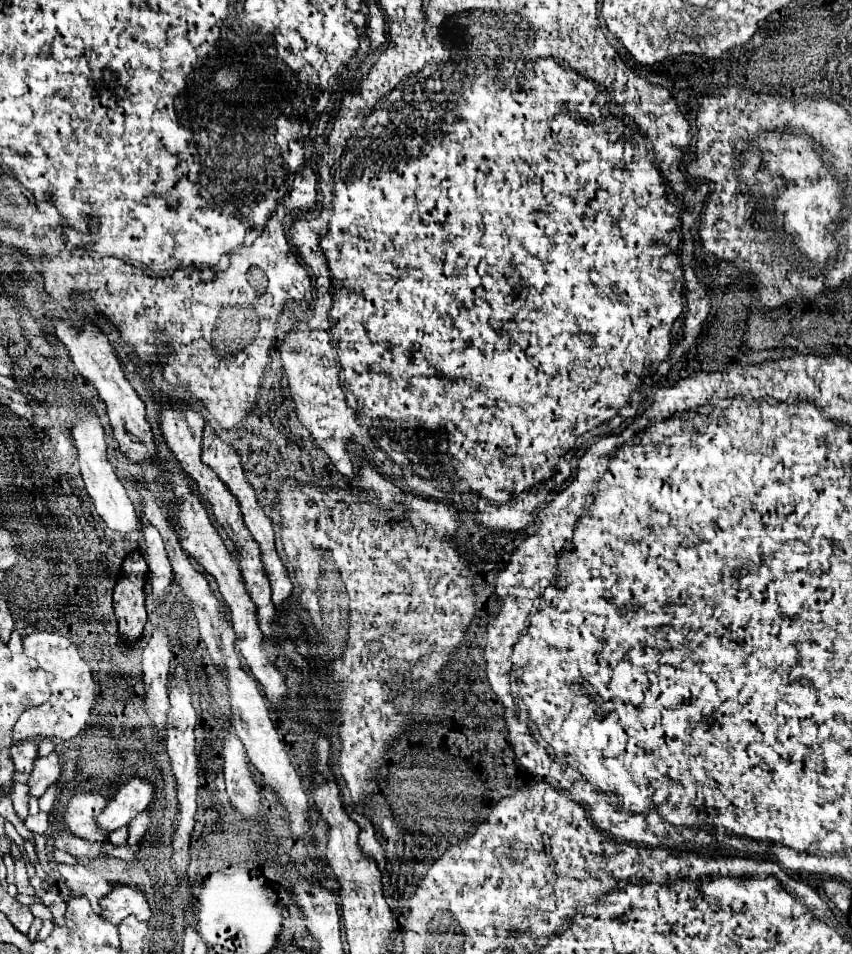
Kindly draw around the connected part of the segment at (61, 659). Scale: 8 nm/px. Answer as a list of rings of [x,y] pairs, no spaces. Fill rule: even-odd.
[[[32,633],[24,637],[24,653],[34,657],[40,665],[40,669],[48,671],[54,675],[54,683],[64,691],[64,699],[68,703],[68,739],[72,739],[74,735],[78,735],[86,721],[90,719],[92,713],[92,705],[96,701],[96,685],[92,679],[92,673],[88,669],[88,665],[84,663],[84,659],[80,657],[76,645],[58,635],[58,633]]]

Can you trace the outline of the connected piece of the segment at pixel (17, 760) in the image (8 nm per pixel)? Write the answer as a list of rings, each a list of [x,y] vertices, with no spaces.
[[[36,741],[14,743],[10,747],[10,759],[14,763],[14,769],[20,773],[30,773],[34,767],[34,761],[36,761],[36,751],[38,751]]]

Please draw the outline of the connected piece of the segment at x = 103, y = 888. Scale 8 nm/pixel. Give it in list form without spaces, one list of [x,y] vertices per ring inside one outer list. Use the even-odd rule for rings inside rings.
[[[58,865],[60,877],[64,881],[64,885],[70,889],[72,895],[84,895],[92,909],[96,913],[100,913],[100,897],[104,897],[104,893],[110,891],[112,883],[108,883],[102,875],[90,871],[84,865]]]

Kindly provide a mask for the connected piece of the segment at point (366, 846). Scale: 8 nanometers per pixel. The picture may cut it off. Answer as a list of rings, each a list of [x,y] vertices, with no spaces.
[[[348,809],[348,813],[350,813],[350,817],[360,825],[360,847],[364,849],[364,853],[372,855],[372,857],[376,859],[376,863],[378,863],[380,871],[384,871],[384,867],[386,867],[384,849],[382,849],[382,845],[380,845],[380,843],[378,843],[378,839],[376,839],[376,833],[374,833],[374,827],[372,827],[370,819],[368,819],[368,817],[364,817],[364,815],[354,813],[352,809]]]

